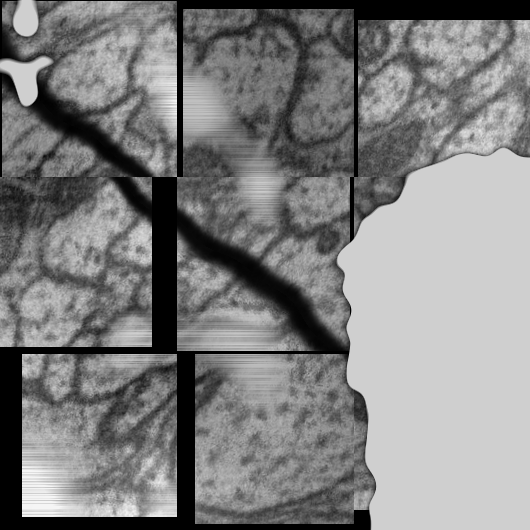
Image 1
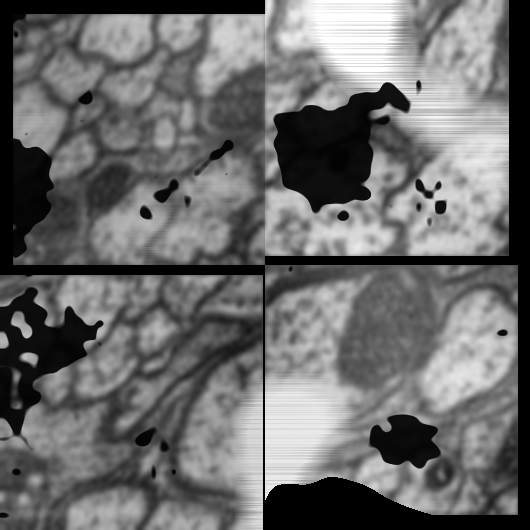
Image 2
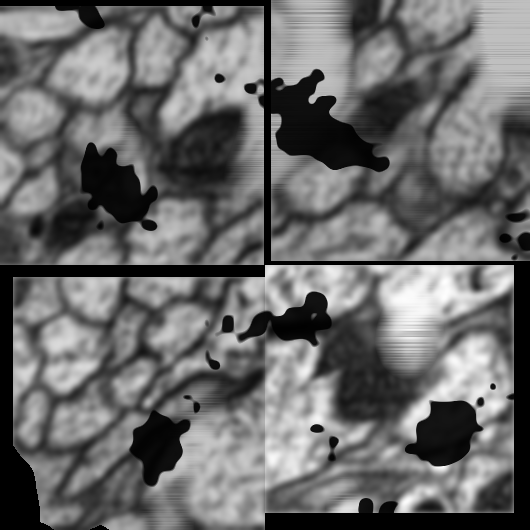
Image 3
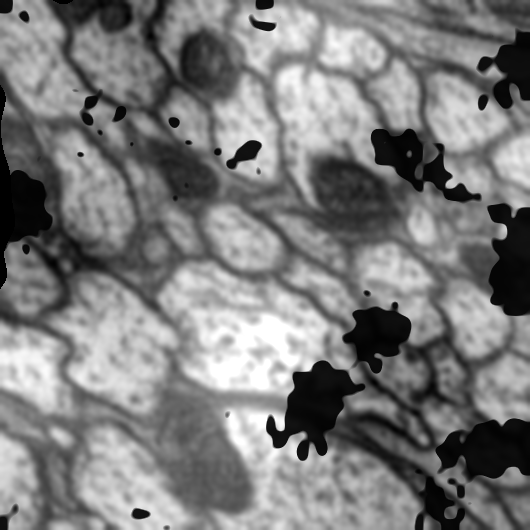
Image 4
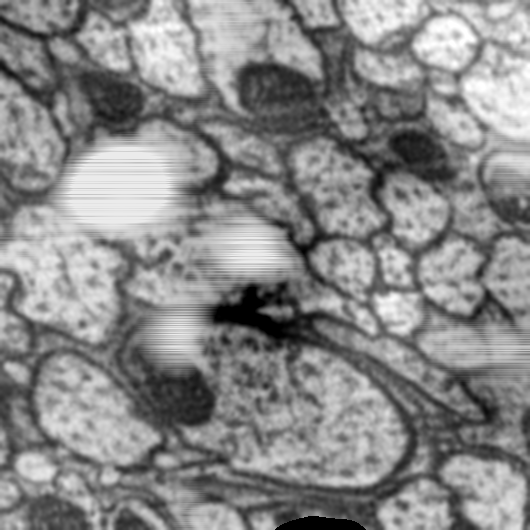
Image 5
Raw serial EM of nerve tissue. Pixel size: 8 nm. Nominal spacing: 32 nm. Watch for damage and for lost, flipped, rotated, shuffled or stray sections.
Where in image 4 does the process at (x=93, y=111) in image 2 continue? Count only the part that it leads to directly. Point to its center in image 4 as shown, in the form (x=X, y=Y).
(x=514, y=199)

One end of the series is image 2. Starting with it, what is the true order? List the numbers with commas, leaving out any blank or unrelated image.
2, 1, 3, 4, 5

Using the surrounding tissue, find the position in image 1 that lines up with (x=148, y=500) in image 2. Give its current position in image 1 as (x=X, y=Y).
(x=146, y=501)

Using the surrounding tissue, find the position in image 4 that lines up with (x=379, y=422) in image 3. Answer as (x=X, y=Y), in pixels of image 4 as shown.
(x=202, y=510)

